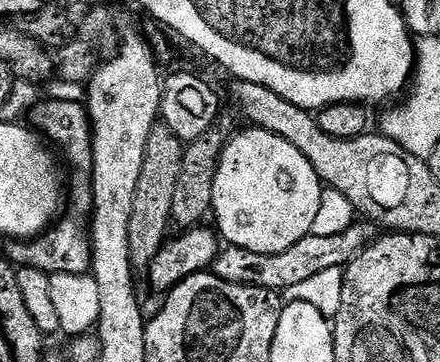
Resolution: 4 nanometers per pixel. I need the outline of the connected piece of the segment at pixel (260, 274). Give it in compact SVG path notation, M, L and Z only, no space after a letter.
M357 220L345 232L333 236L309 233L301 240L297 240L297 244L293 244L293 248L276 254L249 252L249 248L227 244L216 253L213 272L221 280L233 284L286 292L289 288L297 288L297 284L305 284L305 280L313 280L313 276L317 276L317 272L346 267L376 238L377 227L374 222Z

